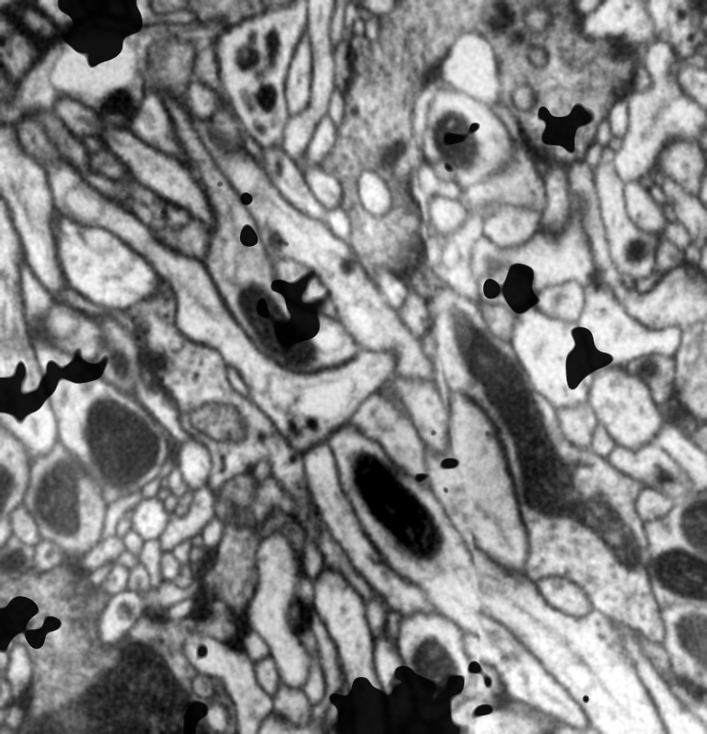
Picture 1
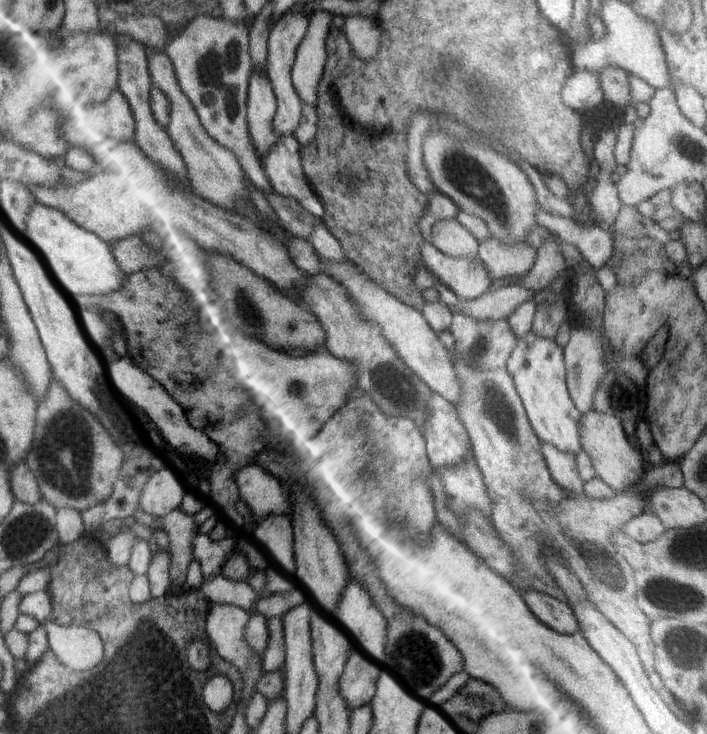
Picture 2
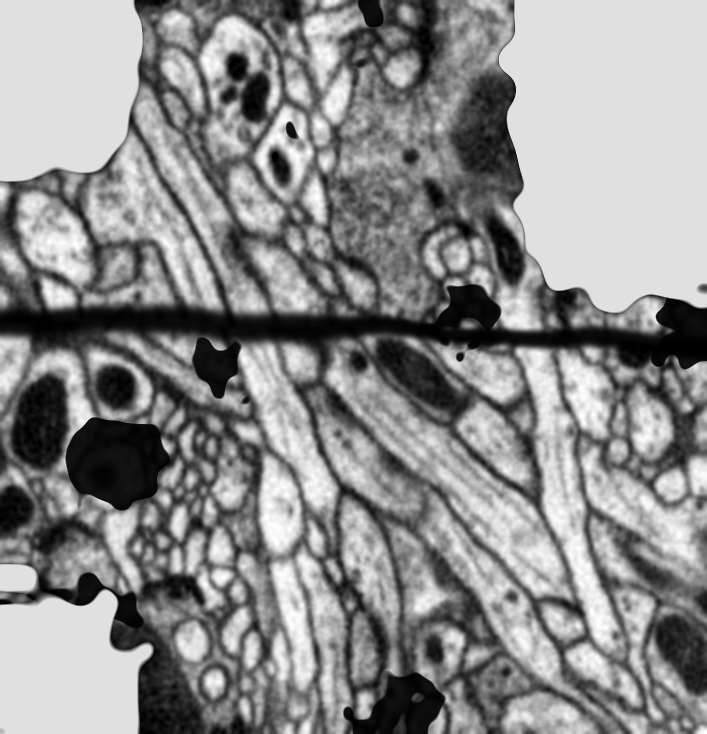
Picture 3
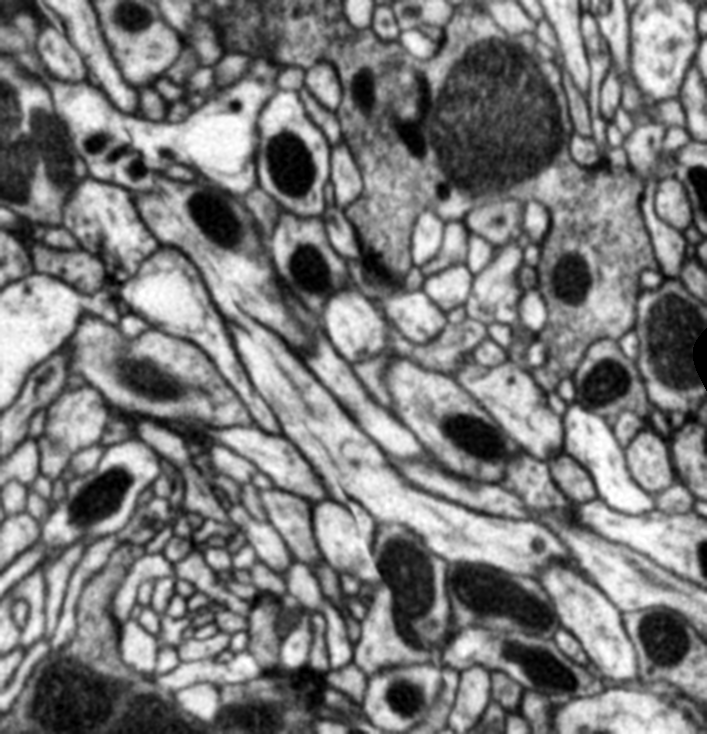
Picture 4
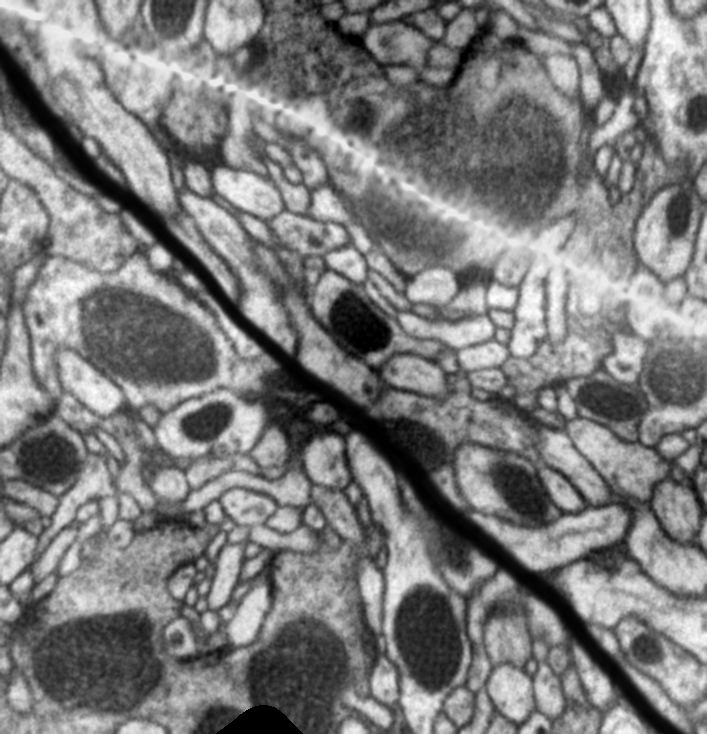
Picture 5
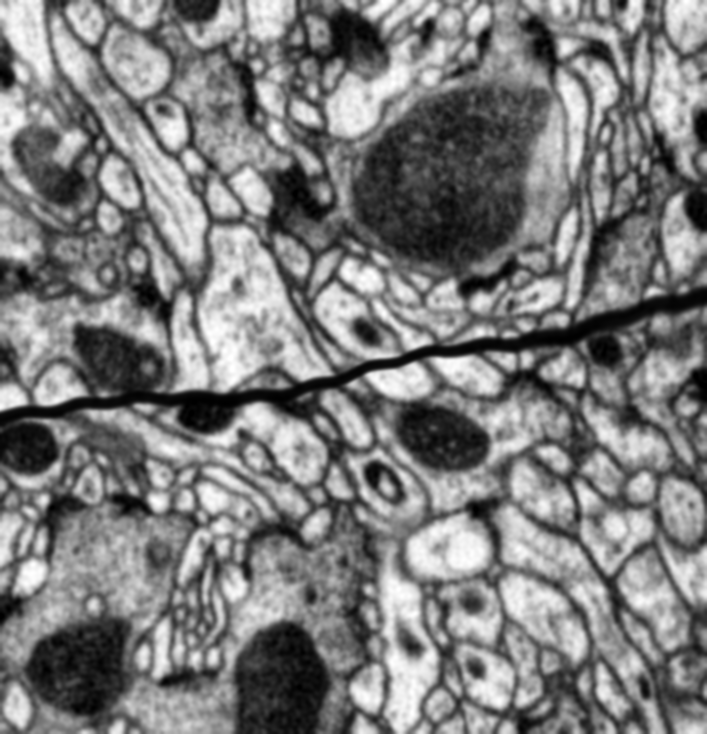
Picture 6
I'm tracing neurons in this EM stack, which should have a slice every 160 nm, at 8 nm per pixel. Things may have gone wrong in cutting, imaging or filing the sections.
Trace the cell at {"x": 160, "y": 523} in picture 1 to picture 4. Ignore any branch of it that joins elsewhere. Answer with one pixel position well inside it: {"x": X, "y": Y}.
{"x": 100, "y": 503}

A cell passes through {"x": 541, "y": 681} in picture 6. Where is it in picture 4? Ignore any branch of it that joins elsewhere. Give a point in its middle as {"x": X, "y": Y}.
{"x": 519, "y": 733}

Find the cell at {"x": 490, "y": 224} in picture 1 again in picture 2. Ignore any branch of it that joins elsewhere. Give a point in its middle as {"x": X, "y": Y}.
{"x": 500, "y": 261}

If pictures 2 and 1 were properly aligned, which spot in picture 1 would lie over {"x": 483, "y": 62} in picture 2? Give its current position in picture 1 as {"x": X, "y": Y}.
{"x": 491, "y": 53}

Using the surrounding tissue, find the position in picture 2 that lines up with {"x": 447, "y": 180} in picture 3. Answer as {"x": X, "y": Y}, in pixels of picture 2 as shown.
{"x": 435, "y": 161}

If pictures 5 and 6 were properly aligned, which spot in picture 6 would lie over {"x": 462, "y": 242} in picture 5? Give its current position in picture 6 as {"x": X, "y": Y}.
{"x": 469, "y": 238}

